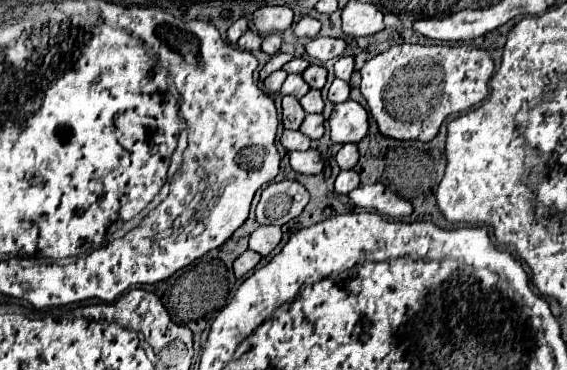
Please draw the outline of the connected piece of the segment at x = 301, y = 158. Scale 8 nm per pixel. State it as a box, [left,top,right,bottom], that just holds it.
[291,149,323,175]

